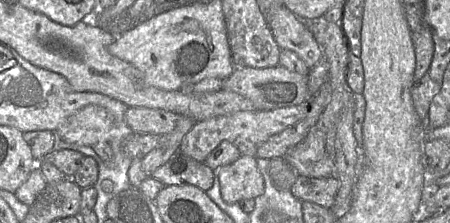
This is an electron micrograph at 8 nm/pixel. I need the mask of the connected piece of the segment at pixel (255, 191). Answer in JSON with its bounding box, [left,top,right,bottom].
[215,155,264,203]

